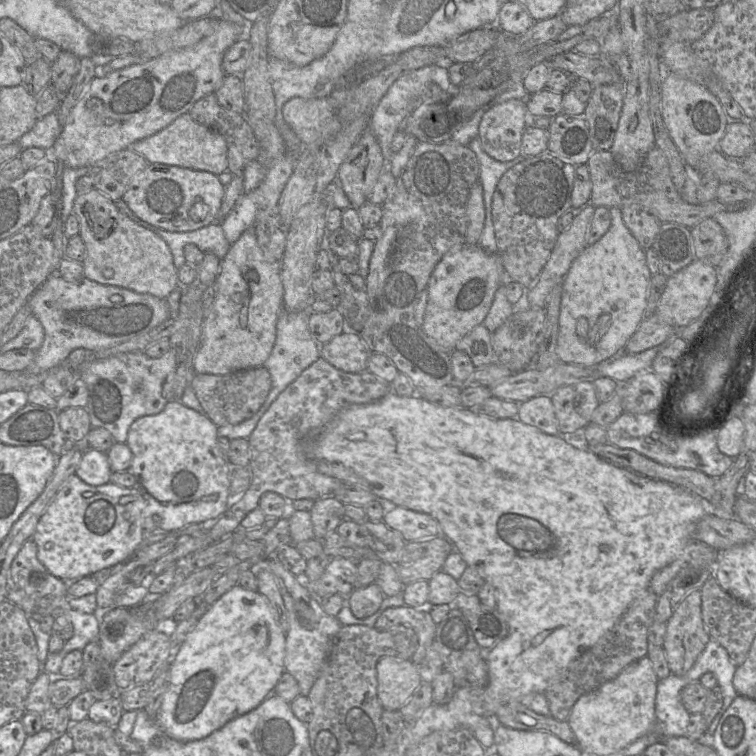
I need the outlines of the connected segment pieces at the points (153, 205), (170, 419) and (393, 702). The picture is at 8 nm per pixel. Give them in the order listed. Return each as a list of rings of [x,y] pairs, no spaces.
[[[150,164],[130,182],[122,199],[141,220],[169,232],[191,232],[217,221],[225,194],[218,175],[166,164]]]
[[[172,399],[155,415],[137,418],[129,427],[126,444],[132,452],[128,472],[137,479],[137,487],[146,500],[143,510],[143,529],[146,533],[179,531],[190,524],[219,518],[227,507],[230,493],[231,464],[222,457],[217,446],[217,426],[206,414],[186,407],[180,400]]]
[[[382,657],[376,665],[377,694],[384,710],[399,710],[422,684],[418,666],[411,660]]]

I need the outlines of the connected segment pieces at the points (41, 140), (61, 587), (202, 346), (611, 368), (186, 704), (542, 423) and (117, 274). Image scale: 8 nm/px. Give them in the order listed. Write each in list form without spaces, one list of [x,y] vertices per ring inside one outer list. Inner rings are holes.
[[[54,111],[38,119],[31,130],[25,133],[17,142],[22,150],[38,147],[50,151],[62,128],[63,126],[59,122],[57,112]]]
[[[32,539],[24,543],[10,568],[16,586],[31,596],[68,596],[68,584],[52,575],[38,560],[37,546]]]
[[[254,226],[246,230],[233,243],[221,262],[215,281],[216,299],[209,315],[204,319],[199,347],[193,358],[196,374],[227,375],[235,371],[263,366],[272,353],[276,341],[276,324],[283,308],[281,262],[270,261],[258,245]],[[247,307],[247,325],[240,321],[240,311]]]
[[[671,336],[662,344],[647,349],[643,352],[637,354],[623,354],[617,359],[611,361],[610,363],[601,363],[601,364],[597,364],[597,366],[589,366],[589,367],[597,367],[597,373],[600,376],[611,378],[615,380],[617,383],[624,383],[630,378],[637,375],[638,373],[642,373],[644,371],[652,371],[651,366],[654,358],[657,356],[659,351],[661,351],[666,346],[668,346],[675,338],[677,338],[677,336]]]
[[[235,585],[208,608],[198,621],[196,627],[187,635],[185,641],[174,649],[174,659],[169,669],[169,684],[164,693],[161,706],[155,716],[156,723],[169,737],[178,741],[199,740],[209,736],[230,720],[252,711],[270,694],[273,694],[275,685],[283,672],[285,672],[285,651],[285,630],[280,625],[279,618],[267,598],[258,591],[249,591],[239,585]]]
[[[550,395],[533,397],[519,404],[518,418],[542,432],[558,436],[558,422]]]
[[[95,188],[79,194],[74,201],[72,214],[79,221],[79,235],[86,246],[86,258],[82,262],[85,278],[160,299],[167,299],[180,286],[173,256],[166,242],[122,213],[109,197]],[[104,268],[113,270],[111,278],[103,276],[101,270]]]

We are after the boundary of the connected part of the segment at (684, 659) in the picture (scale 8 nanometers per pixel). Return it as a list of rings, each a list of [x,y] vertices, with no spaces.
[[[695,590],[678,605],[666,622],[663,650],[672,674],[686,674],[711,639],[702,619],[701,592]]]

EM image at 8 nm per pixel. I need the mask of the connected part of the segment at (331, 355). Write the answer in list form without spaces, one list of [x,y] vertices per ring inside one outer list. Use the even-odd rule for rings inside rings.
[[[340,333],[326,342],[320,357],[344,372],[367,371],[371,352],[359,334]]]

